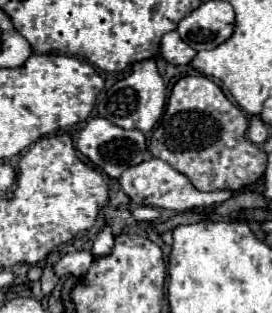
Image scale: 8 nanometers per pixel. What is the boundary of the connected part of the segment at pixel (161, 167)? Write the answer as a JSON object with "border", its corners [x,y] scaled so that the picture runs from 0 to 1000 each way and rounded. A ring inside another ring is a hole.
{"border":[[[555,505],[555,511],[526,511],[504,530],[474,530],[445,562],[438,562],[438,588],[452,601],[452,613],[518,658],[570,658],[570,665],[607,665],[607,671],[643,671],[643,677],[680,677],[680,671],[710,671],[710,665],[761,665],[783,652],[813,652],[827,639],[842,639],[857,626],[857,613],[842,607],[798,607],[798,613],[724,613],[710,601],[710,588],[695,581],[688,562],[673,562],[665,550],[636,543],[621,524],[607,524],[585,505]]]}

